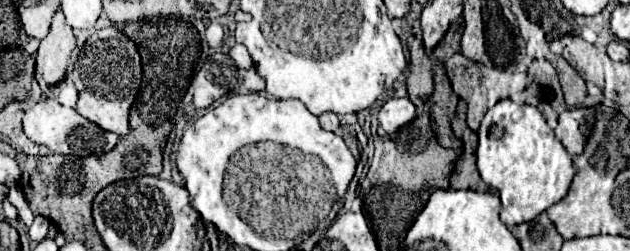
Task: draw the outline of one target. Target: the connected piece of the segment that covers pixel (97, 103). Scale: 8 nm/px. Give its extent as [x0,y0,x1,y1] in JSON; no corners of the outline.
[73,26,141,136]

